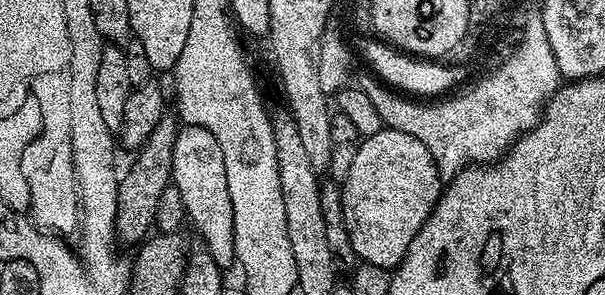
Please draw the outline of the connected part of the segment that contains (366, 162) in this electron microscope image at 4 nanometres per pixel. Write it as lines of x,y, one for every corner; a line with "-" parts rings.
383,129
373,136
361,138
350,173
346,173
340,189
342,217
357,260
370,265
394,269
406,257
410,241
418,237
418,229
430,217
442,194
442,176
430,149
410,137

